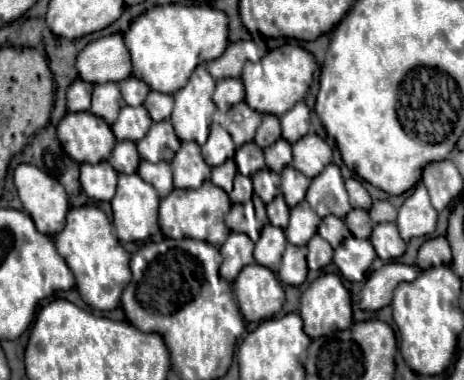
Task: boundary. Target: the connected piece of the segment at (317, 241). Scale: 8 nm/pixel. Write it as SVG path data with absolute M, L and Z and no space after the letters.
M318 233L308 241L308 267L312 271L322 269L332 263L332 247L328 241L318 237Z

